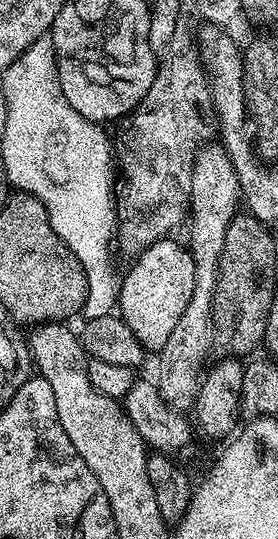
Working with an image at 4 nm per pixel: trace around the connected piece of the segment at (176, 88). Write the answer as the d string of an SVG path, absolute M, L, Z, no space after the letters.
M177 52L174 56L166 55L160 61L155 82L151 90L137 103L128 121L129 129L125 132L125 141L121 144L119 164L125 167L125 189L120 189L117 209L116 239L132 254L139 254L144 248L150 248L156 240L164 240L172 228L182 227L189 210L189 191L191 190L191 170L197 160L205 136L205 119L211 116L209 85L201 62L196 55L188 56Z

